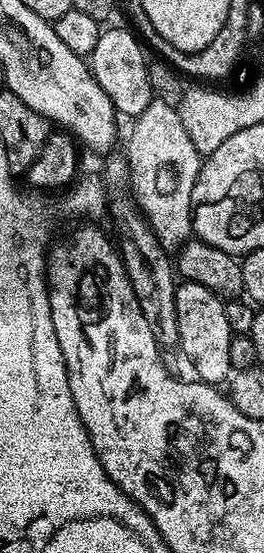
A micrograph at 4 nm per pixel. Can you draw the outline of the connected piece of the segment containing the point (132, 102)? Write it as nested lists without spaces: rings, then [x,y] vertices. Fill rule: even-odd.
[[[106,27],[101,33],[95,50],[87,57],[95,82],[103,86],[103,94],[111,98],[111,102],[122,117],[135,118],[143,114],[143,110],[147,110],[149,103],[155,99],[149,77],[150,61],[145,60],[145,52],[147,53],[146,45],[139,39],[136,31],[128,27]]]

